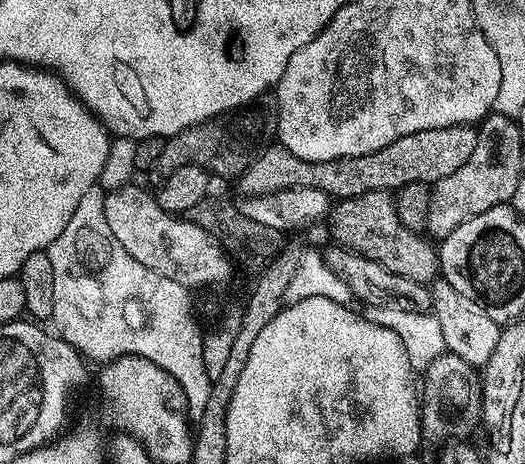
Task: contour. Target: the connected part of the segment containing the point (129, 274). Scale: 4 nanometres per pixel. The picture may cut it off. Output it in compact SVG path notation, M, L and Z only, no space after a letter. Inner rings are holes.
M102 188L85 191L81 203L77 203L77 211L73 211L73 217L66 221L61 233L45 251L49 255L49 263L55 265L53 311L49 318L50 324L55 324L54 332L65 343L82 351L87 361L98 363L109 363L118 355L138 355L163 365L186 353L202 354L205 333L202 328L199 330L200 318L197 313L187 313L187 301L193 297L192 290L180 281L145 267L145 263L139 263L133 255L129 255L129 251L125 251L105 221L105 201Z

